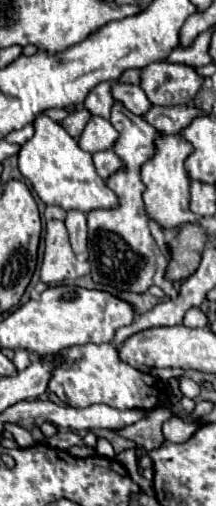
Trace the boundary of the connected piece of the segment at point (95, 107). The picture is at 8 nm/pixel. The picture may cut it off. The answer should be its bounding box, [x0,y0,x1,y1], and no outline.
[85,83,113,119]

